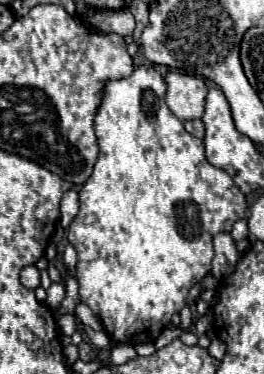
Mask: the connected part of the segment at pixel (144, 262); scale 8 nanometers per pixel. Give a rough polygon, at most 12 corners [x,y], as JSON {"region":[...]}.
{"region":[[151,65],[109,79],[81,301],[153,343],[247,217]]}

